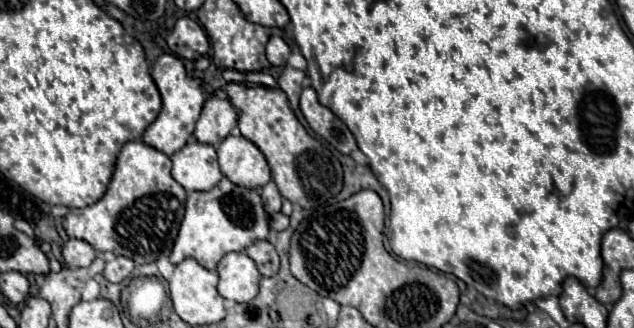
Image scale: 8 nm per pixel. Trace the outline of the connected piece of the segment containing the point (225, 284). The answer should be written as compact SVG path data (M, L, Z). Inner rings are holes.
M228 252L218 264L218 292L234 302L250 302L258 294L260 272L246 252Z

